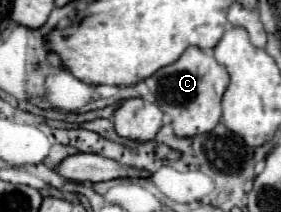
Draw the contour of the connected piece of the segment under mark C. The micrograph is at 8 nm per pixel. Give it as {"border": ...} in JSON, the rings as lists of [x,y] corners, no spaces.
{"border":[[[189,46],[177,62],[145,78],[145,84],[149,92],[155,96],[159,108],[171,116],[175,134],[185,138],[185,136],[197,136],[197,134],[211,132],[219,124],[221,98],[223,98],[223,92],[227,90],[229,74],[221,64],[217,64],[213,54],[201,48]]]}

